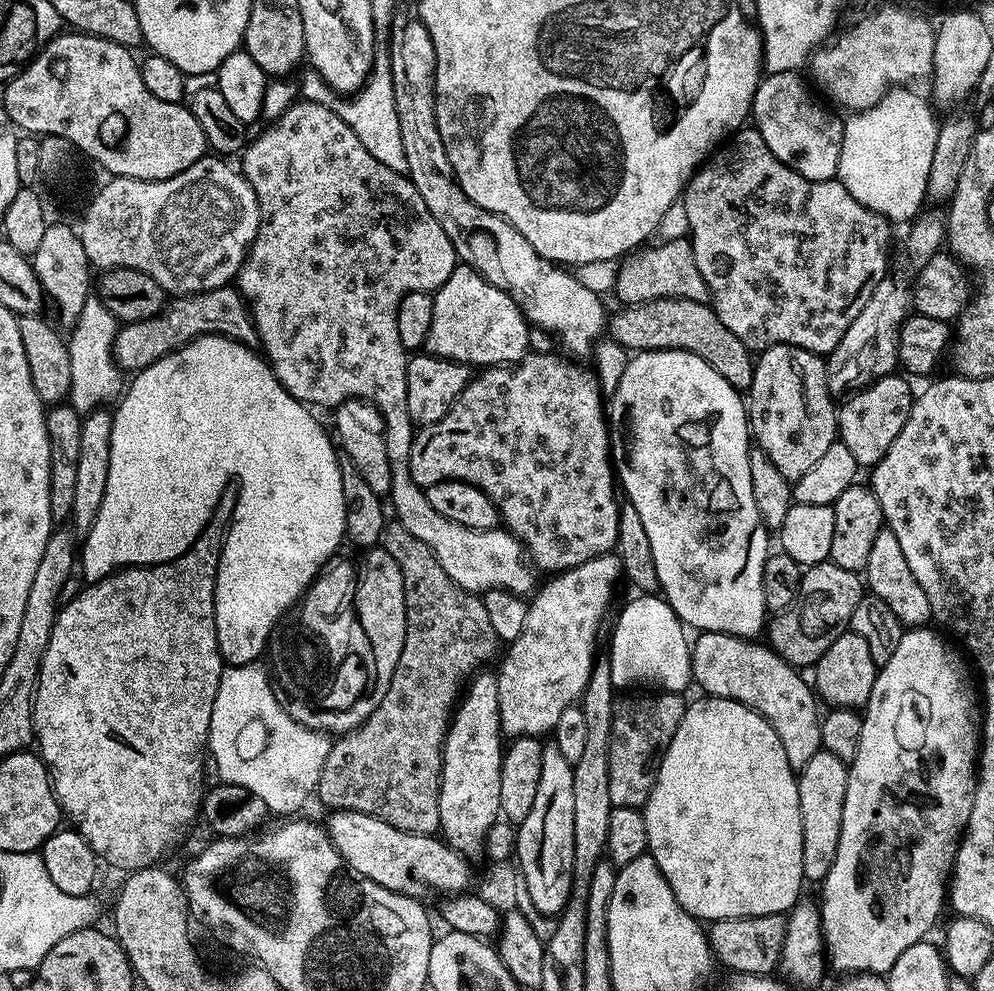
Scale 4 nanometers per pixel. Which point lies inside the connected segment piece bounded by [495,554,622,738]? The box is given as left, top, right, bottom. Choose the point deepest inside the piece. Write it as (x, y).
(546, 670)

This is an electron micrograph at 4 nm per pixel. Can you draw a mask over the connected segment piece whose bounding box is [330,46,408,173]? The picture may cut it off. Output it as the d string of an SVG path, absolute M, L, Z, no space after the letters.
M377 47L372 63L372 72L364 87L347 98L336 98L330 107L358 134L358 142L382 162L382 166L390 166L390 170L407 173L406 150L402 146L402 130L398 130L398 110L394 106L394 86L390 74L390 54L387 47Z

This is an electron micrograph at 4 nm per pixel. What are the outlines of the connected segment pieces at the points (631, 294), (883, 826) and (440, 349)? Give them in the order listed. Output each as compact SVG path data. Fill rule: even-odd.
M661 239L659 243L653 248L641 247L639 251L629 255L623 261L625 264L619 265L614 289L614 296L621 300L619 303L624 306L631 306L654 302L662 298L682 298L690 302L709 303L710 297L706 278L702 278L702 273L698 270L698 262L694 262L691 239Z
M912 626L905 631L890 662L883 664L877 671L874 690L862 712L862 738L858 742L858 754L851 760L848 769L849 781L846 786L838 854L834 858L834 866L830 866L830 874L826 874L822 881L821 888L824 889L820 892L820 898L818 897L824 942L832 968L852 968L848 970L853 973L886 974L891 970L893 959L900 953L900 949L909 948L916 940L923 940L929 935L928 931L936 924L935 916L940 912L940 884L949 883L950 869L956 863L958 838L963 837L970 810L974 806L978 775L978 724L977 721L976 724L972 721L972 707L975 704L977 707L978 696L977 693L976 696L972 693L972 680L967 676L970 664L962 655L961 649L955 643L947 644L939 636L939 631L931 632L930 629L928 626Z
M460 264L432 296L434 318L430 322L427 351L469 366L519 364L529 355L530 325L520 308L498 286L494 286L469 264Z

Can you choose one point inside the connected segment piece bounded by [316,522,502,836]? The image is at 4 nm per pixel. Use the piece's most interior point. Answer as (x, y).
(390, 767)

